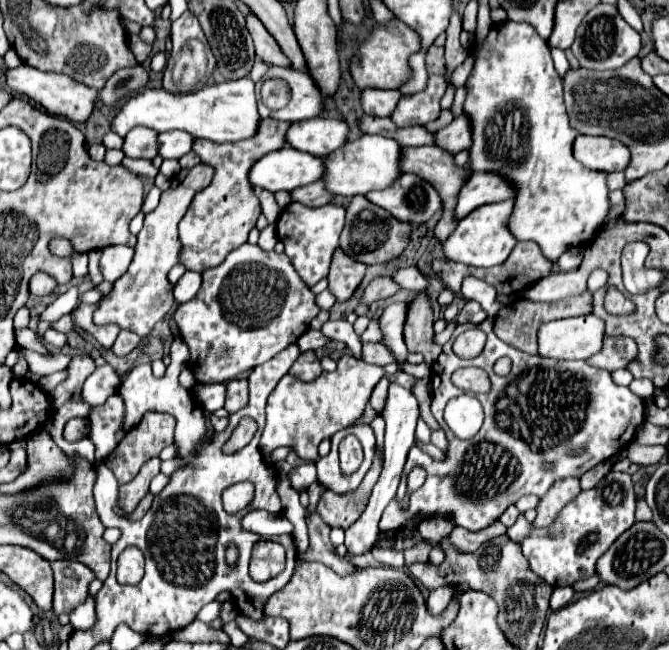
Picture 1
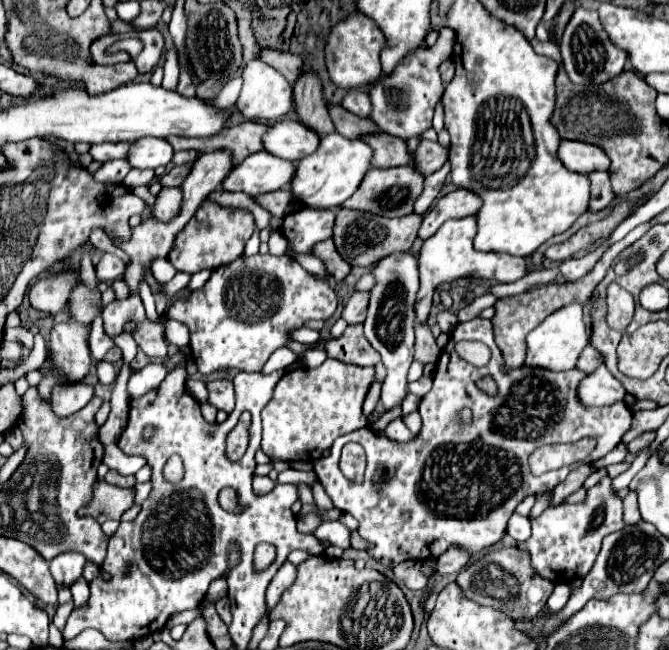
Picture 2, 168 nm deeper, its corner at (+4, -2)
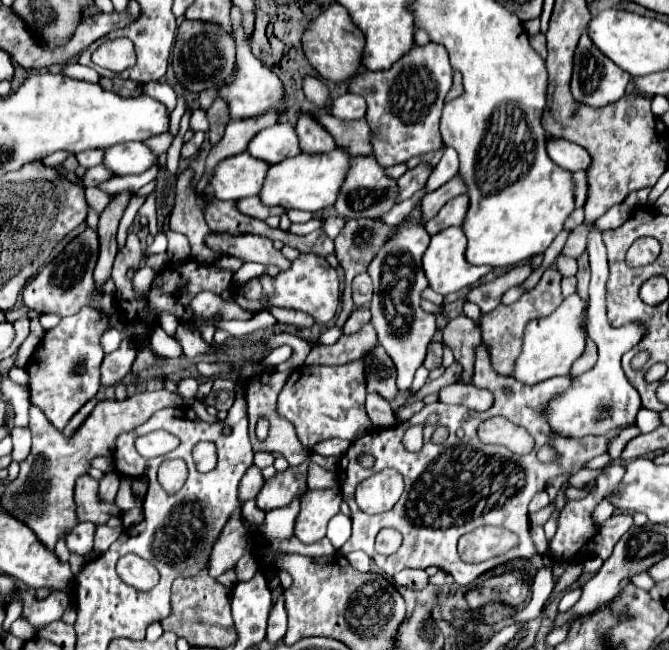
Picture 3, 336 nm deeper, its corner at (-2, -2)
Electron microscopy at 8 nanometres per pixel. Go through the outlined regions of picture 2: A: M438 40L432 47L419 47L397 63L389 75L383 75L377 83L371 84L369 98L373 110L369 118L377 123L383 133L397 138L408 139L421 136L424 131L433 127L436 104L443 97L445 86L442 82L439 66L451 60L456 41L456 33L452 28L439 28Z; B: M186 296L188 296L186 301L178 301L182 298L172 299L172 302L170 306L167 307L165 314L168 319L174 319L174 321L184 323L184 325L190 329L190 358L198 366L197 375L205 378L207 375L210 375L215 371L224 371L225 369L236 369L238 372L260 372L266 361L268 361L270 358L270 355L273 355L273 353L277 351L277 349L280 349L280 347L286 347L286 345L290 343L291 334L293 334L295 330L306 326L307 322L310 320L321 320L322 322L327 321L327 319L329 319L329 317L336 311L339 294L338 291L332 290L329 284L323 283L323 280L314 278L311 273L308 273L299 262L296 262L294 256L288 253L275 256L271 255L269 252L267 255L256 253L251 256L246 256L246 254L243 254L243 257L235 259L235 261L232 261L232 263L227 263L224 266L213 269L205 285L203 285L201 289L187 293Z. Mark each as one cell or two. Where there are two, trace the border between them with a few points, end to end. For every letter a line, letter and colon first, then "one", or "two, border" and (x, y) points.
A: one
B: one

